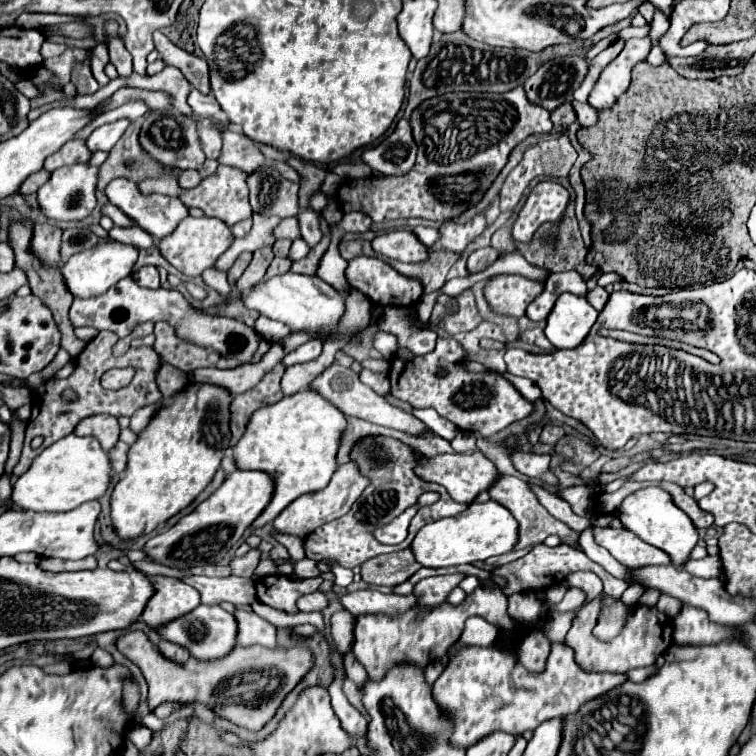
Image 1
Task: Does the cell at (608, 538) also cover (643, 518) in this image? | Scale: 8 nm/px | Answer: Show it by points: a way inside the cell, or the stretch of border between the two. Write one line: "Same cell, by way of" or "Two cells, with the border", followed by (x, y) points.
Two cells, with the border (626, 529), (635, 533), (635, 535), (642, 539), (642, 541), (649, 543), (653, 547), (657, 547), (661, 551), (665, 551), (668, 554), (669, 563)

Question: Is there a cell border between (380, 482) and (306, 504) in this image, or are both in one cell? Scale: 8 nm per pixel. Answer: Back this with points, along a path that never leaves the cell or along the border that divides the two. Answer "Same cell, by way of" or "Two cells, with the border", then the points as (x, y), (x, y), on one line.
Two cells, with the border (313, 531), (322, 527), (325, 523), (330, 523), (348, 513), (353, 503), (357, 501), (370, 483), (370, 479), (364, 476), (352, 462)

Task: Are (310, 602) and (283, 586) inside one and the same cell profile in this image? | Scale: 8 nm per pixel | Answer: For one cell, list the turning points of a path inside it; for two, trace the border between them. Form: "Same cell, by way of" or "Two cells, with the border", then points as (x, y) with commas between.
Two cells, with the border (299, 612), (299, 608), (297, 607), (297, 601), (303, 595), (308, 595), (309, 593), (314, 593), (315, 591), (319, 590)

